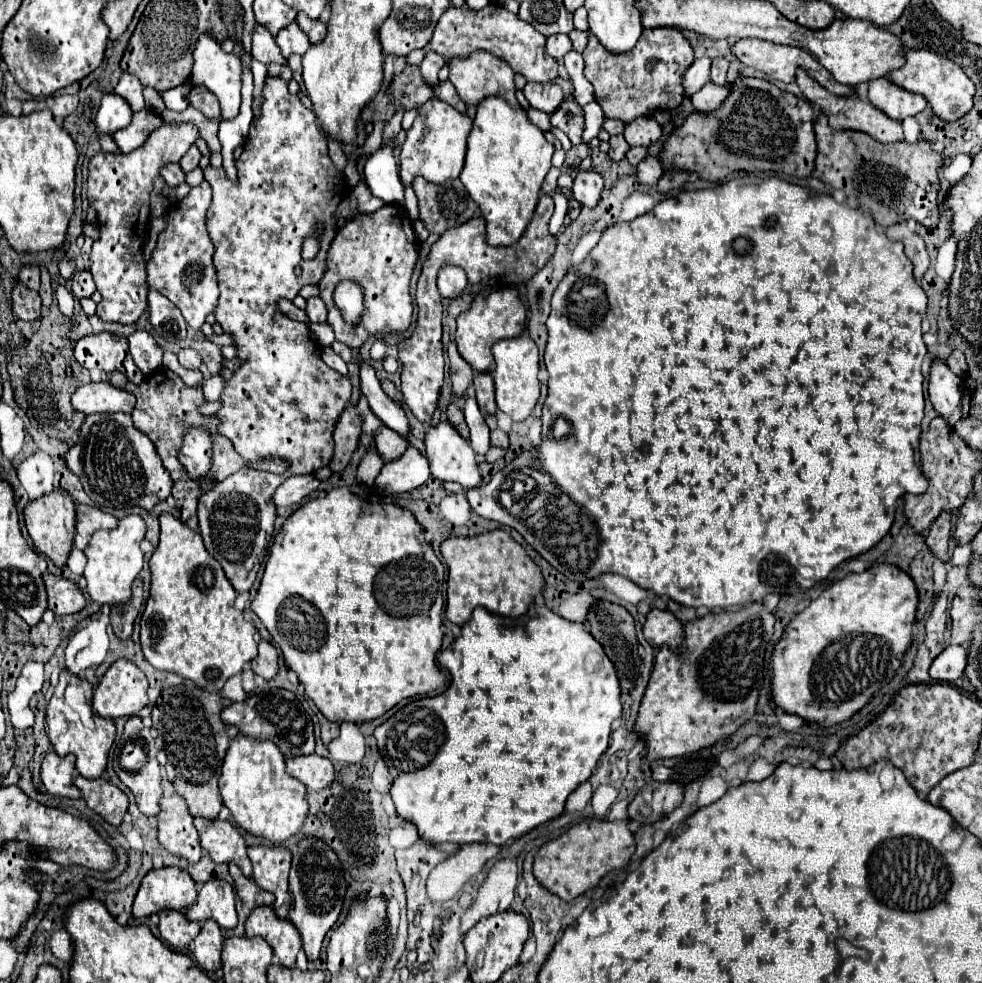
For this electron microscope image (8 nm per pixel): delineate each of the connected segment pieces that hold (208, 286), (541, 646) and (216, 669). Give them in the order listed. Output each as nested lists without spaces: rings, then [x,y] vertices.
[[[204,180],[200,186],[192,188],[188,196],[176,202],[168,212],[166,228],[158,236],[158,244],[148,262],[148,284],[166,296],[176,308],[180,308],[188,326],[200,330],[206,316],[214,312],[218,302],[218,282],[216,270],[212,266],[214,244],[206,230],[206,212],[210,206],[212,190]]]
[[[532,604],[527,614],[520,618],[504,618],[498,614],[488,612],[486,608],[478,606],[472,612],[472,618],[462,626],[462,634],[452,642],[452,646],[444,652],[440,652],[438,662],[450,670],[452,684],[448,690],[434,698],[420,698],[412,700],[406,706],[402,706],[390,720],[380,724],[374,732],[378,740],[380,756],[384,758],[390,774],[394,776],[392,784],[392,800],[396,804],[398,814],[404,820],[416,822],[418,834],[422,840],[428,840],[432,844],[440,842],[454,842],[454,844],[470,844],[470,842],[492,842],[496,846],[504,846],[510,838],[518,838],[538,824],[544,824],[564,812],[566,798],[570,792],[578,788],[578,784],[586,782],[590,774],[596,768],[598,758],[608,748],[612,722],[620,716],[622,704],[620,704],[620,682],[614,670],[614,664],[604,654],[602,646],[594,640],[590,630],[584,624],[574,624],[570,620],[564,620],[562,616],[554,614],[546,606]]]
[[[170,512],[160,514],[160,544],[150,558],[150,574],[152,586],[142,612],[140,642],[146,660],[154,668],[176,672],[182,678],[188,678],[200,686],[214,684],[216,688],[222,688],[230,676],[242,672],[244,666],[252,658],[256,658],[256,630],[250,622],[244,620],[242,612],[232,608],[236,600],[236,590],[224,576],[222,566],[206,552],[202,536],[190,530],[182,520],[174,518]]]

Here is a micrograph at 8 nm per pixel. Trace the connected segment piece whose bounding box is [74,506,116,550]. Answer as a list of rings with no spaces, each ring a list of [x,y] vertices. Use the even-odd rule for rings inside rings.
[[[76,506],[76,548],[84,550],[90,542],[90,536],[102,528],[116,528],[116,518],[94,506]]]

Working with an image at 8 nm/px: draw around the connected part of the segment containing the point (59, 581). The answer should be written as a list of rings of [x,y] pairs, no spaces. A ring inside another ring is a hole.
[[[46,572],[44,584],[48,590],[48,608],[54,612],[54,616],[76,614],[86,606],[86,598],[76,582]]]

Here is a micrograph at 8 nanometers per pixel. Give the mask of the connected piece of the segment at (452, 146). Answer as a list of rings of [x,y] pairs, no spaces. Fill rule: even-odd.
[[[432,98],[426,102],[412,124],[412,128],[406,132],[406,140],[400,150],[400,178],[404,186],[412,184],[412,176],[422,174],[422,178],[428,178],[430,182],[446,182],[454,180],[462,172],[464,154],[466,154],[466,138],[472,130],[472,120],[468,114],[458,112],[456,108],[448,106],[446,102],[440,102],[438,98]]]

